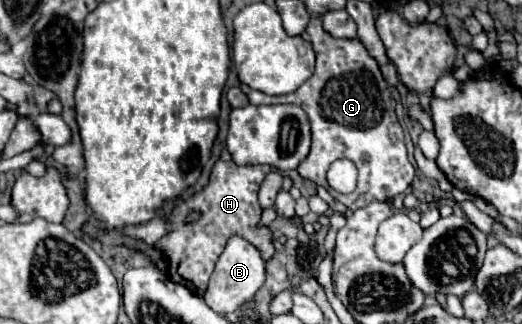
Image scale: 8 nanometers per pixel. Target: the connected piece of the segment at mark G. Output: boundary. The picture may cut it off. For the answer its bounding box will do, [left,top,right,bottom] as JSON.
[242,17,414,209]

